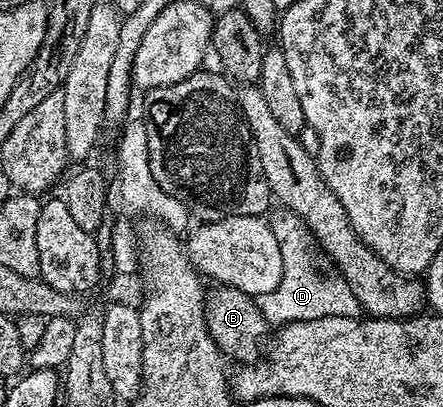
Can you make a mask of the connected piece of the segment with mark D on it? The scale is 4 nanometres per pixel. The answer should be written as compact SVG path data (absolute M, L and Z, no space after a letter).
M280 208L276 217L270 218L273 235L277 235L277 243L281 247L281 259L283 260L283 274L281 283L273 287L265 295L257 300L259 310L265 315L265 319L275 327L282 327L288 321L308 321L309 319L321 319L322 317L358 317L361 310L353 291L343 278L335 275L326 277L315 270L311 262L311 253L307 250L309 234L307 226L302 219L289 209Z

